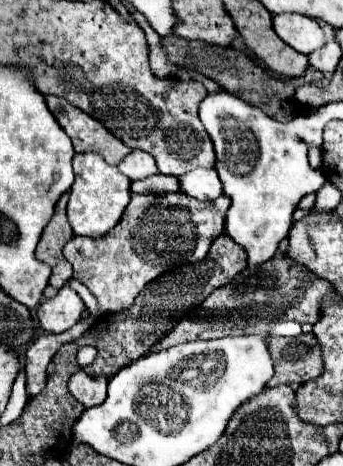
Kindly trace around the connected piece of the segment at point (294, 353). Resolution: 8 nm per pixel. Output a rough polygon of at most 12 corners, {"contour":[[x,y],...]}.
{"contour":[[313,333],[269,339],[267,387],[301,385],[323,371]]}

